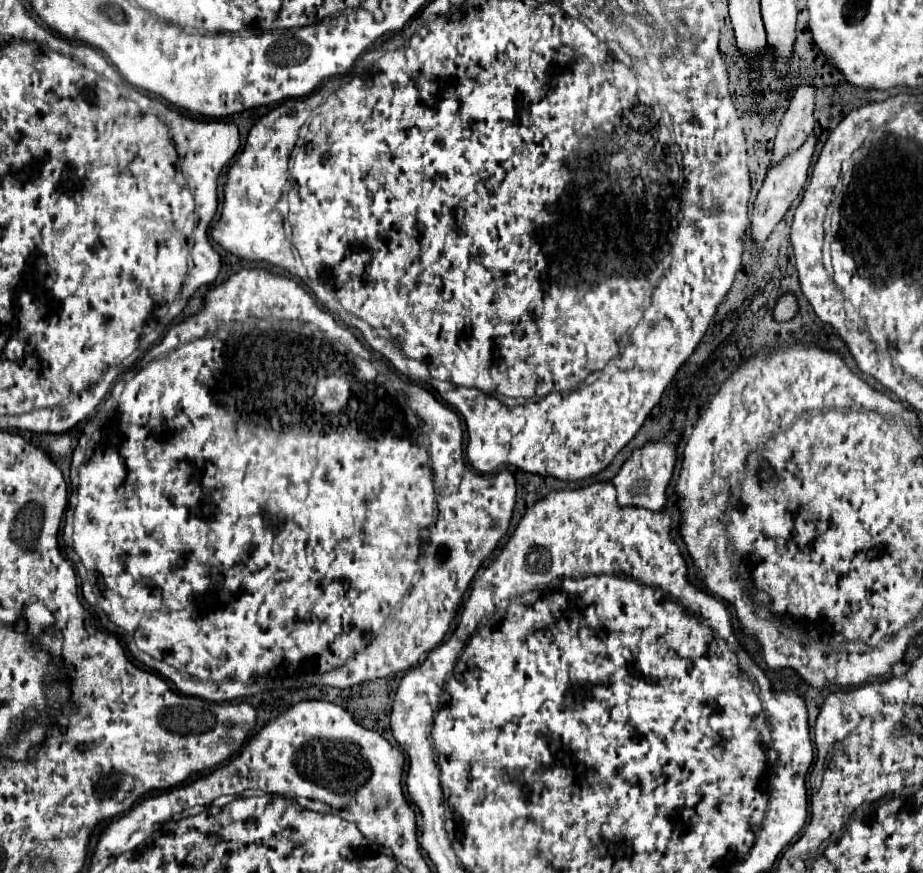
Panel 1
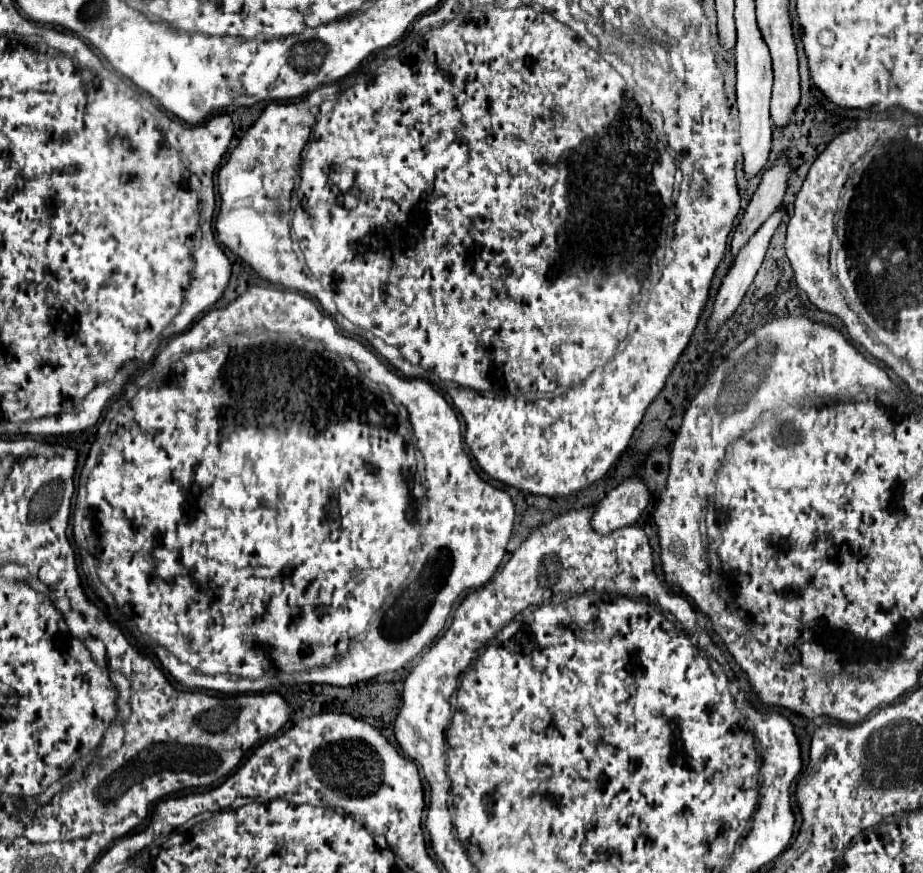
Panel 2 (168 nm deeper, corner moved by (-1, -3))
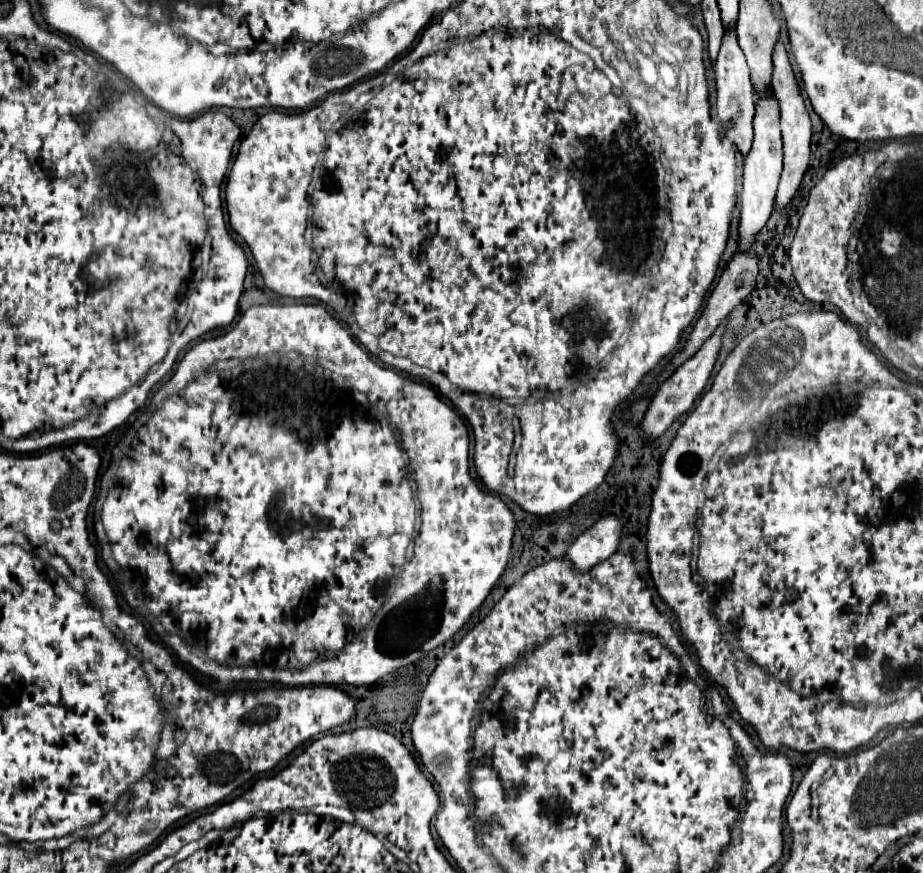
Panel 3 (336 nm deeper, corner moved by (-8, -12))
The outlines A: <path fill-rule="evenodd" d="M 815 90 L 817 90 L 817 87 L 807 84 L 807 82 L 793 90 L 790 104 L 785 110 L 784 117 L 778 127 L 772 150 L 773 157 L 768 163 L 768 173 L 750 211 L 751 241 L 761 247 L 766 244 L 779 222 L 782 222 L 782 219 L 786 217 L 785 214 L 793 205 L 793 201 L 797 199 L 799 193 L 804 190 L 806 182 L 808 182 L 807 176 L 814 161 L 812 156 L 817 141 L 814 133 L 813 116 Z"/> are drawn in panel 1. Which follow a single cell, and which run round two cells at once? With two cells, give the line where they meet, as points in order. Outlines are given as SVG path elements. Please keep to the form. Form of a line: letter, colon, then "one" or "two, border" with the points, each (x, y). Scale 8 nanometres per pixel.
A: two, border (813, 133), (799, 148), (768, 170)

